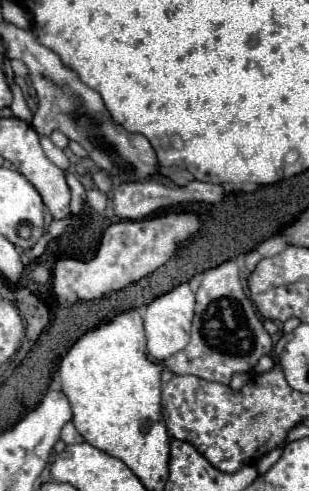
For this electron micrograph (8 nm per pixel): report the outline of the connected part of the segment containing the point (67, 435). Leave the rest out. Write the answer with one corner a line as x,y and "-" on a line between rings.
67,423
67,425
61,429
61,441
65,441
67,445
71,445
71,443
81,443
83,437
77,433
77,429
73,427
73,423

